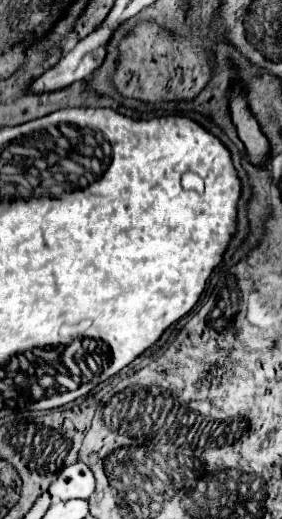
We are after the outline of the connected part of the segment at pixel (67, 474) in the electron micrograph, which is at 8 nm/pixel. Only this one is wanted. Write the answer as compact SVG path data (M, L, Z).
M83 462L69 464L59 472L59 478L51 484L49 492L55 500L89 498L95 492L95 476Z

